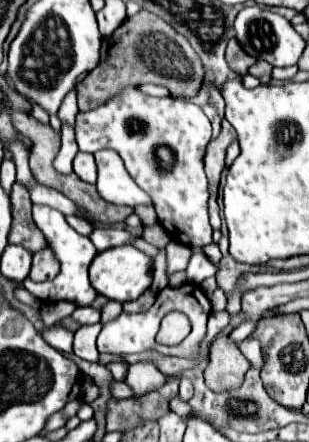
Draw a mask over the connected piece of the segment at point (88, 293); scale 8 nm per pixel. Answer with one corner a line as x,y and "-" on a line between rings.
34,206
32,208
32,216
36,226
42,230
47,245
52,248
54,255
58,257
60,266
60,274
54,280
46,280
46,282
34,282
30,278
26,278
22,284
24,288
34,294
38,300
42,302
60,302
60,300
68,300
74,302
78,306
92,306
92,302
98,298
98,292
92,288
90,278
88,278
88,266
94,260
94,256
98,254
96,246
92,244
90,238
78,234
64,218
64,214
60,214
58,210
52,210
48,206

